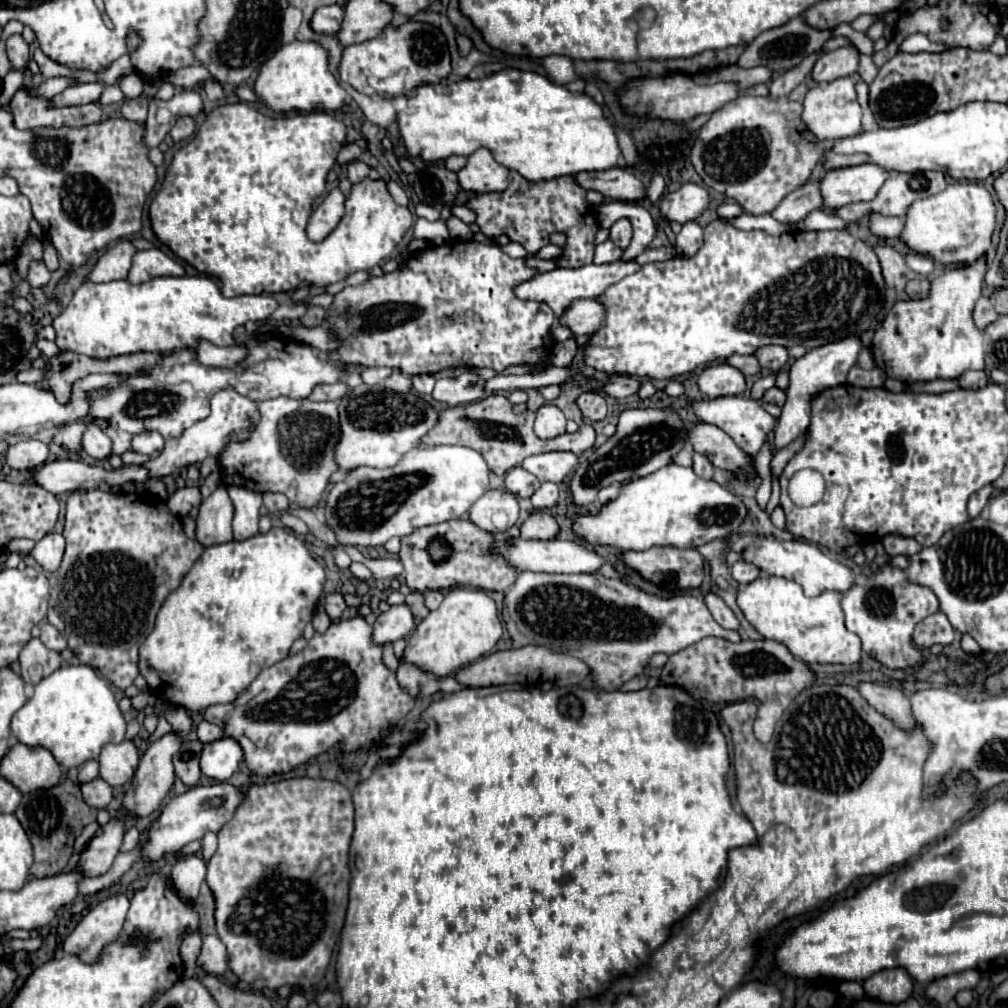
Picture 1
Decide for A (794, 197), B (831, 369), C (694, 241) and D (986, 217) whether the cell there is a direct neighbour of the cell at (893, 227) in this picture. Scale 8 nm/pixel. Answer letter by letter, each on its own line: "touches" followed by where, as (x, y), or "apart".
A: apart
B: apart
C: apart
D: touches (902, 226)

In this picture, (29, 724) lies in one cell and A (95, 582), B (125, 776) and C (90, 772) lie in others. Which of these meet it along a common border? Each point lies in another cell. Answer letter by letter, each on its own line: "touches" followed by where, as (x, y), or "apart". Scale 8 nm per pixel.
A: touches (98, 672)
B: touches (108, 743)
C: touches (87, 760)

